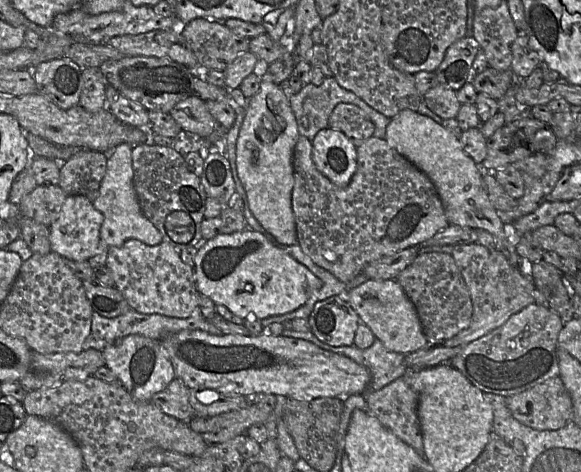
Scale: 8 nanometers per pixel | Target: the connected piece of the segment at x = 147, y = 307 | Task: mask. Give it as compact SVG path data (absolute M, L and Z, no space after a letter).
M129 239L121 246L108 248L106 267L113 274L115 288L122 293L132 310L174 318L189 318L196 315L197 311L201 315L199 310L201 294L196 288L194 270L181 260L179 252L169 243L162 241L156 246L149 246L137 239Z

